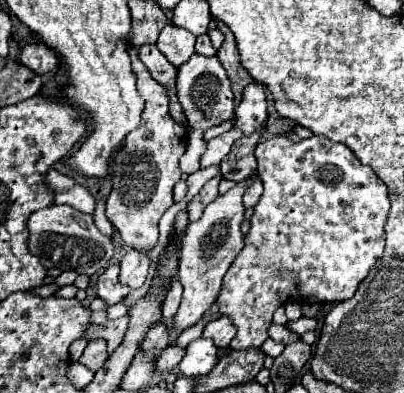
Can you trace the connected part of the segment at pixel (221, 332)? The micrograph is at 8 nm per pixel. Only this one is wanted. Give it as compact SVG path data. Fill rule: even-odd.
M221 315L219 319L207 323L207 327L203 329L203 337L211 339L217 347L229 347L231 339L235 337L235 325L229 317Z

